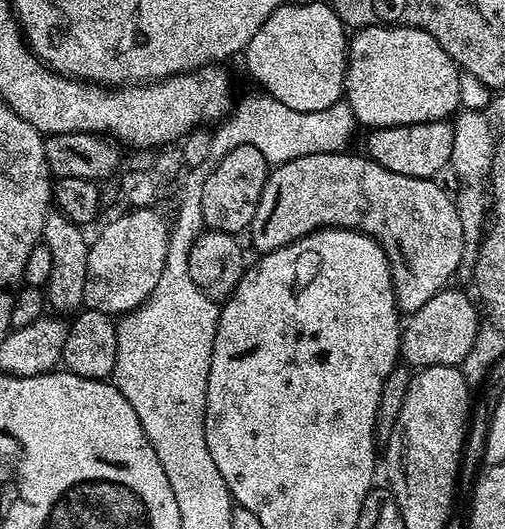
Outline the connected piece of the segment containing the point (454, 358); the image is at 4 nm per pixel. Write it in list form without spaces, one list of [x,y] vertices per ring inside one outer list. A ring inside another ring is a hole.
[[[461,288],[440,290],[434,298],[427,300],[427,304],[423,304],[423,308],[419,308],[414,314],[404,319],[401,328],[400,356],[400,361],[404,365],[410,368],[460,367],[464,357],[471,352],[472,345],[475,344],[478,330],[483,326],[478,303],[472,297],[469,299],[464,292],[466,291]],[[477,310],[479,315],[477,315]]]

